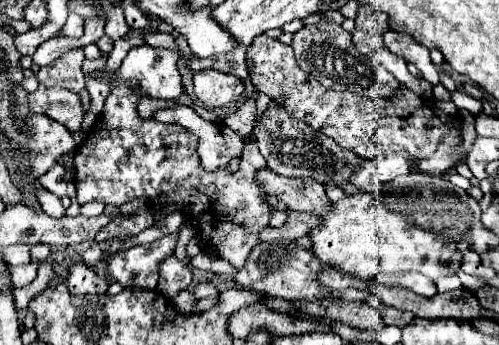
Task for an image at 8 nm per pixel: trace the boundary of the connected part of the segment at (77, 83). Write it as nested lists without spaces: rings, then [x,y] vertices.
[[[74,48],[64,56],[60,56],[56,62],[52,62],[50,66],[42,66],[36,78],[44,86],[62,86],[74,94],[80,94],[86,88],[82,62],[84,52],[80,48]]]

